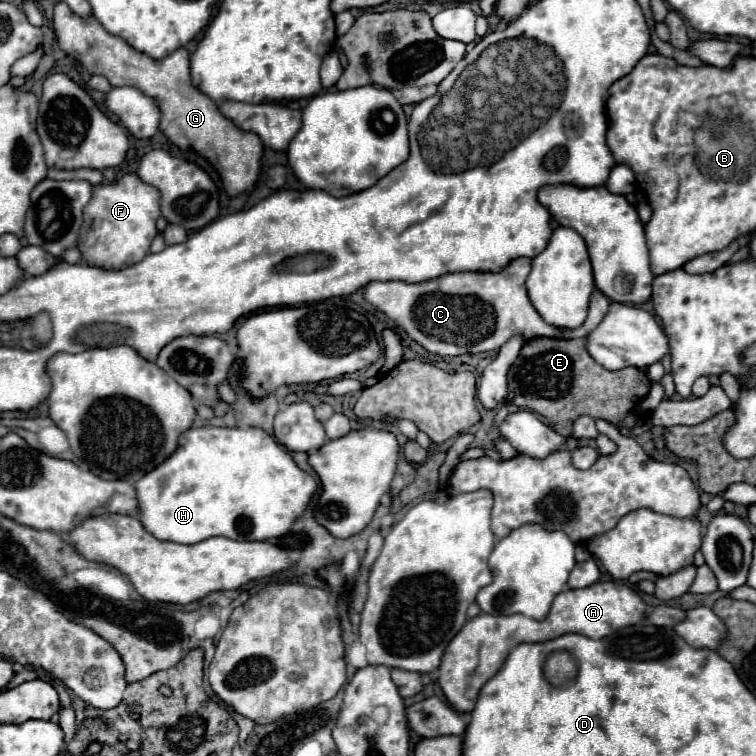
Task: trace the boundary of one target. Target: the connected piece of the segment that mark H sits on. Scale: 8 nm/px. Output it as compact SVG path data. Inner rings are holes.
M203 425L181 433L179 447L161 465L135 483L139 501L137 517L151 535L173 543L193 545L215 535L235 541L265 541L281 537L289 531L291 523L305 511L315 489L315 479L301 471L287 449L263 429Z

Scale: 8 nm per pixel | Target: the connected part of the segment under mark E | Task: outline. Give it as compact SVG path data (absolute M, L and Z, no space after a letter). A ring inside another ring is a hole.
M535 337L529 339L517 361L509 367L509 391L507 403L533 411L549 419L549 425L569 437L571 423L579 415L589 415L593 419L605 419L617 425L647 393L651 381L643 369L625 367L619 371L609 371L593 357L589 357L585 347L585 337L581 339L555 339L555 337Z

